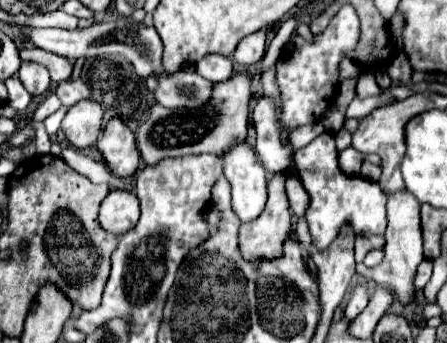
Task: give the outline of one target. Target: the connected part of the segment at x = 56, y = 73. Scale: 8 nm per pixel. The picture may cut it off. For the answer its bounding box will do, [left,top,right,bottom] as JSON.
[21,47,73,83]

